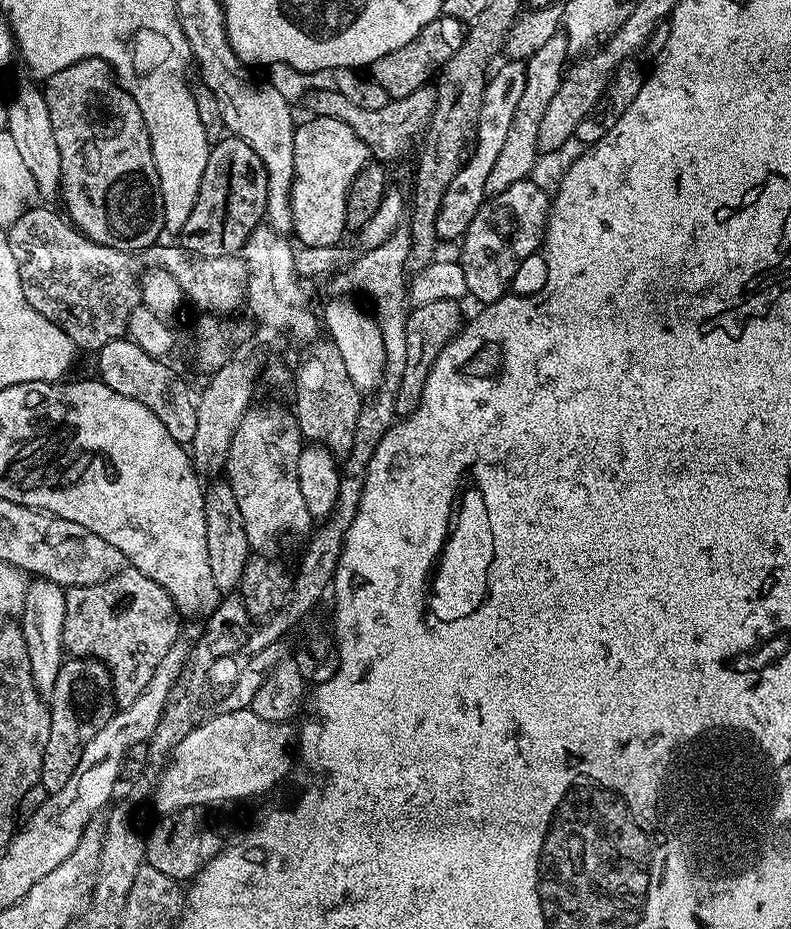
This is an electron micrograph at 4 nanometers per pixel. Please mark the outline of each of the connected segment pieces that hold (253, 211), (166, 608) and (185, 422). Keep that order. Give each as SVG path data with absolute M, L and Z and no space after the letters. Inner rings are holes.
M231 134L215 141L208 149L206 170L202 170L202 186L198 186L198 202L186 218L186 226L178 233L178 244L193 252L195 257L222 258L243 253L244 243L250 238L255 228L261 227L266 210L266 170L262 158L246 146L237 136Z
M125 567L117 576L111 576L89 588L69 588L66 592L66 618L62 630L64 651L72 658L100 660L112 676L112 695L120 708L130 706L154 678L154 670L166 650L181 639L181 613L158 582L146 578L138 569Z
M121 338L112 342L107 342L100 348L95 355L96 368L98 371L98 379L106 386L110 386L110 390L114 390L118 394L126 394L126 398L134 398L134 402L142 402L142 406L146 406L146 410L150 410L150 414L158 417L158 422L162 422L162 426L166 426L166 434L170 434L170 438L174 438L174 442L185 446L191 445L194 438L194 430L198 430L198 414L196 413L196 400L194 392L188 389L188 384L168 365L163 359L150 356L142 350L142 346L138 346L133 340Z

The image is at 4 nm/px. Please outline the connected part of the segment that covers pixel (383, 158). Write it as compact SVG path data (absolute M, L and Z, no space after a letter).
M432 86L414 90L414 94L406 94L406 98L389 99L388 104L382 106L382 110L365 110L355 102L349 102L342 93L335 90L317 91L314 99L315 115L338 118L338 122L346 122L346 126L350 126L350 130L354 130L354 134L358 134L358 138L366 142L369 153L380 162L389 162L388 160L396 160L399 156L406 155L408 147L412 143L415 145L423 137L436 109L436 89Z

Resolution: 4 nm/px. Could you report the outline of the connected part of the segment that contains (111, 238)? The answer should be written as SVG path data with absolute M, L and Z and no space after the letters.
M86 58L58 70L43 85L46 106L50 106L50 126L54 126L54 142L62 154L59 195L68 207L67 219L85 238L128 253L142 251L157 243L164 232L162 194L150 134L138 110L138 102L117 81L115 72L105 60Z

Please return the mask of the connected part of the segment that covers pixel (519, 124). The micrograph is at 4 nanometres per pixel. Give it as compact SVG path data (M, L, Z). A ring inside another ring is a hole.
M559 32L553 35L541 49L536 50L525 63L526 87L522 90L521 99L518 101L517 109L514 110L514 117L511 118L509 133L501 137L503 142L501 153L498 154L497 161L494 162L493 169L486 178L486 194L489 197L497 196L502 190L506 190L507 186L525 180L532 174L536 156L539 157L540 154L537 144L542 117L546 114L550 99L554 98L558 87L561 86L568 66L567 58L570 58L567 38Z

